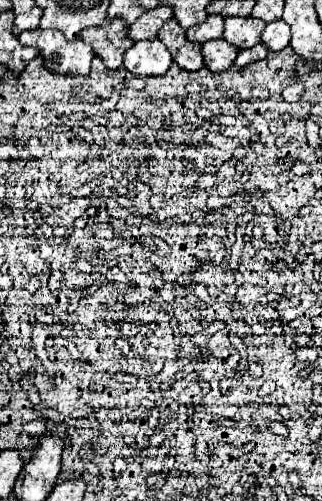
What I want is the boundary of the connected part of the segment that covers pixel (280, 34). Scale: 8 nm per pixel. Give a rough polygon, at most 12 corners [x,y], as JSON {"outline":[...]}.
{"outline":[[283,19],[269,23],[261,35],[271,51],[289,45],[291,33]]}

